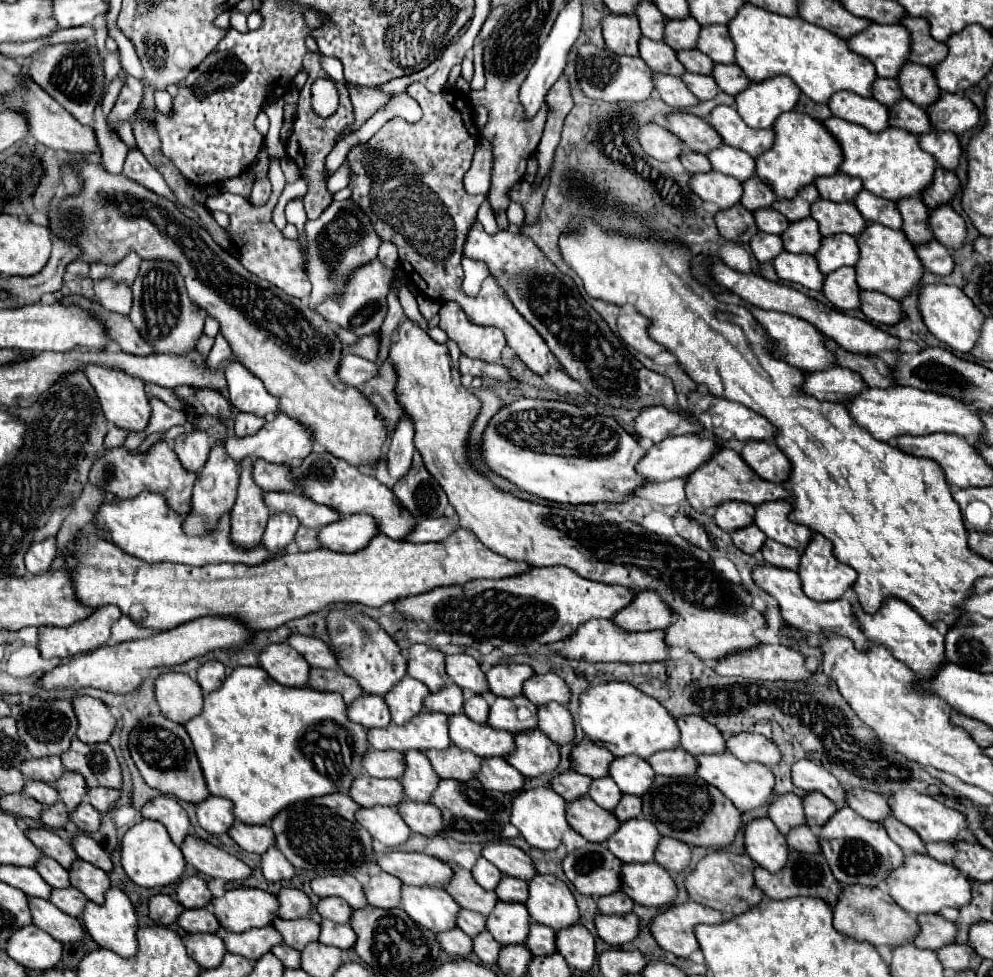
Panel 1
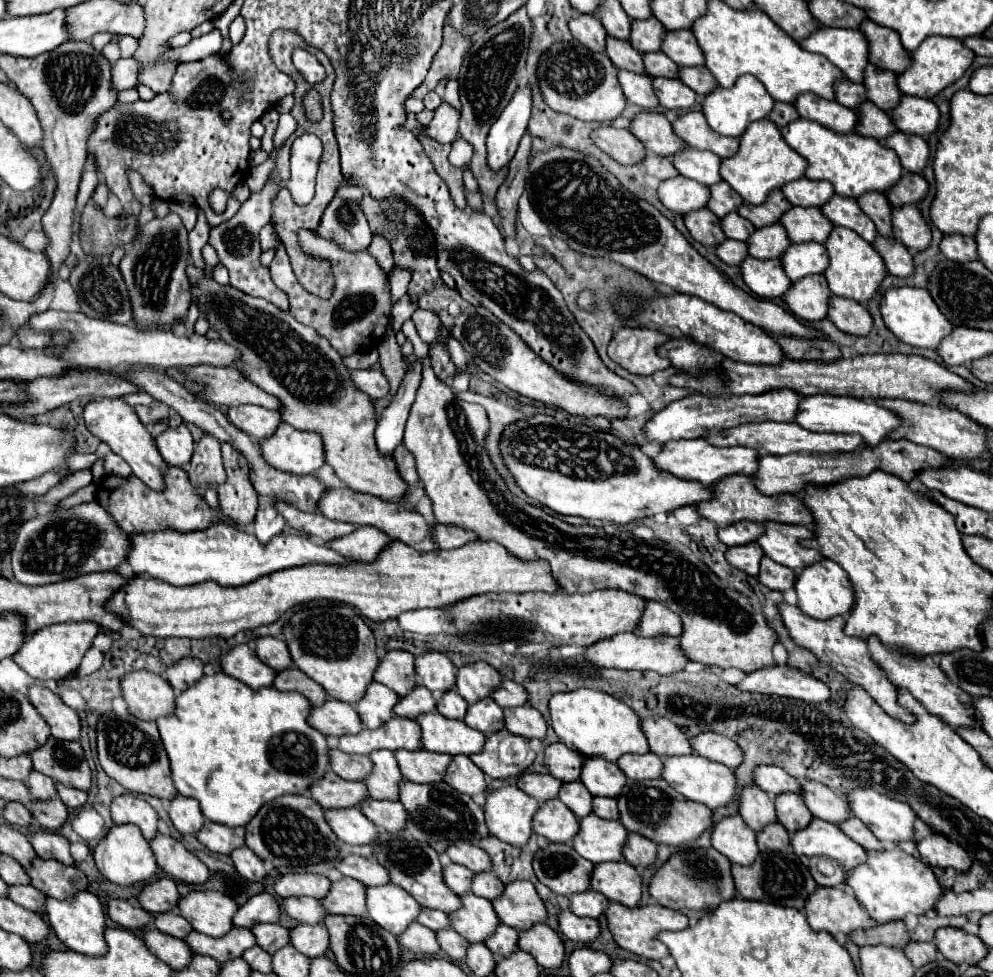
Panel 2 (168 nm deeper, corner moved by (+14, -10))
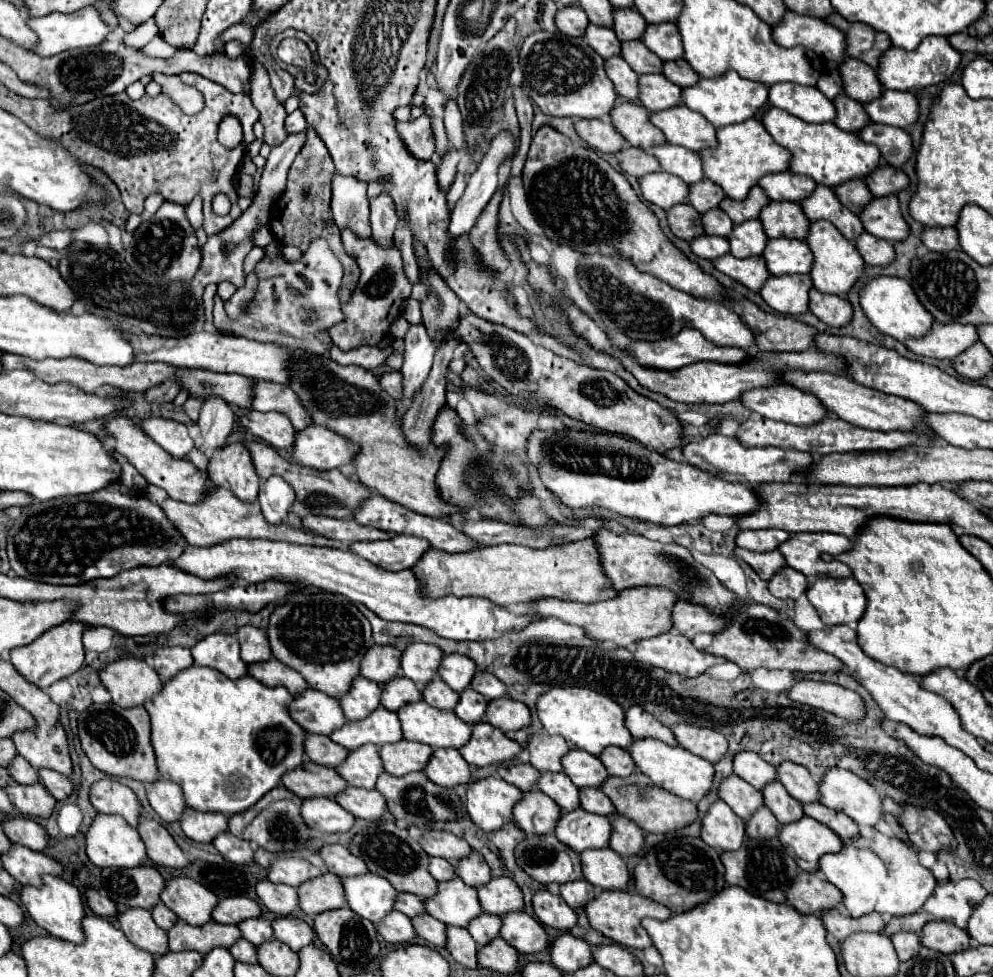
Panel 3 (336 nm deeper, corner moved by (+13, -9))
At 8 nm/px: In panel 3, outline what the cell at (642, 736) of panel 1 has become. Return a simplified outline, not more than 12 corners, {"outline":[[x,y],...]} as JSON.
{"outline":[[587,687],[537,699],[537,717],[569,749],[627,747],[623,709]]}

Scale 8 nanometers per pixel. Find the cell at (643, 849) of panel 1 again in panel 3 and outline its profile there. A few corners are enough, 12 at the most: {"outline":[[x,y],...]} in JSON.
{"outline":[[563,813],[555,837],[577,853],[609,847],[609,819]]}

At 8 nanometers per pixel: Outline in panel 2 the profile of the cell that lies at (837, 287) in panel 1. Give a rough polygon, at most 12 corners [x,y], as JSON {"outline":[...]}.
{"outline":[[824,274],[806,276],[782,296],[790,310],[816,322],[828,316]]}

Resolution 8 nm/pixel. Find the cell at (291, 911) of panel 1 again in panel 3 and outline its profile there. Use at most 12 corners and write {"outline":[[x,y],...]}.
{"outline":[[225,897],[213,907],[213,921],[235,923],[261,915],[257,901]]}

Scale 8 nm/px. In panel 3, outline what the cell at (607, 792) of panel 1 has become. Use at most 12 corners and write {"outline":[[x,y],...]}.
{"outline":[[543,771],[537,789],[563,811],[579,807],[579,789],[565,773]]}

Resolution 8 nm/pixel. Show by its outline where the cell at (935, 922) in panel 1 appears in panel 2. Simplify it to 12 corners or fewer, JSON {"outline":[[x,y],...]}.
{"outline":[[902,920],[856,930],[858,946],[904,950],[912,938]]}

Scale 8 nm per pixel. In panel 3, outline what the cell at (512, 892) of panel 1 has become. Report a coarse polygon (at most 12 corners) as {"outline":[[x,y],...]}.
{"outline":[[481,853],[455,863],[455,873],[471,887],[491,879]]}

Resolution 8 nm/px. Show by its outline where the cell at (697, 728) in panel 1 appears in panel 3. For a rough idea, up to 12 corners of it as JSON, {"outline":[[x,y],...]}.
{"outline":[[639,705],[625,711],[625,727],[635,739],[655,737],[677,745],[669,727]]}

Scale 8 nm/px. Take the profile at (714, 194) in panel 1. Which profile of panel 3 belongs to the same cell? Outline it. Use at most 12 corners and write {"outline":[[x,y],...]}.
{"outline":[[669,173],[639,179],[643,199],[661,209],[685,203],[689,185]]}

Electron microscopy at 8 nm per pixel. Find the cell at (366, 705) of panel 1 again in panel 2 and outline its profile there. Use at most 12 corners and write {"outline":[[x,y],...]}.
{"outline":[[340,700],[314,706],[308,722],[326,736],[358,734],[362,720]]}

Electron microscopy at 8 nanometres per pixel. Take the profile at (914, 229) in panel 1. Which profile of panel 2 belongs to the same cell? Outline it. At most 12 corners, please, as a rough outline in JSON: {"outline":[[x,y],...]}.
{"outline":[[864,194],[858,204],[880,236],[892,234],[892,206],[884,194]]}

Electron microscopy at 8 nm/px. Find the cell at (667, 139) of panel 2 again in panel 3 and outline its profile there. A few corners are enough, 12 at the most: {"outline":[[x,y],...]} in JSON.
{"outline":[[623,101],[609,115],[629,145],[649,151],[665,143],[649,111]]}

